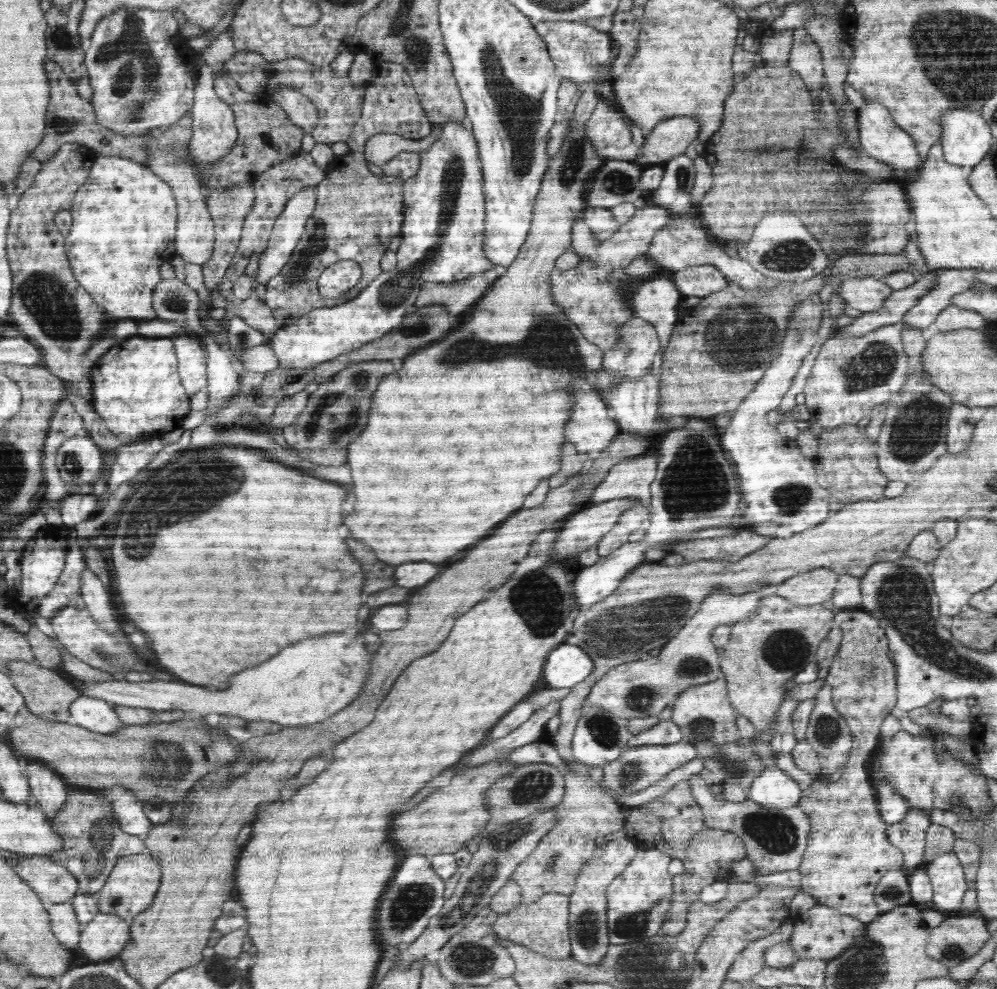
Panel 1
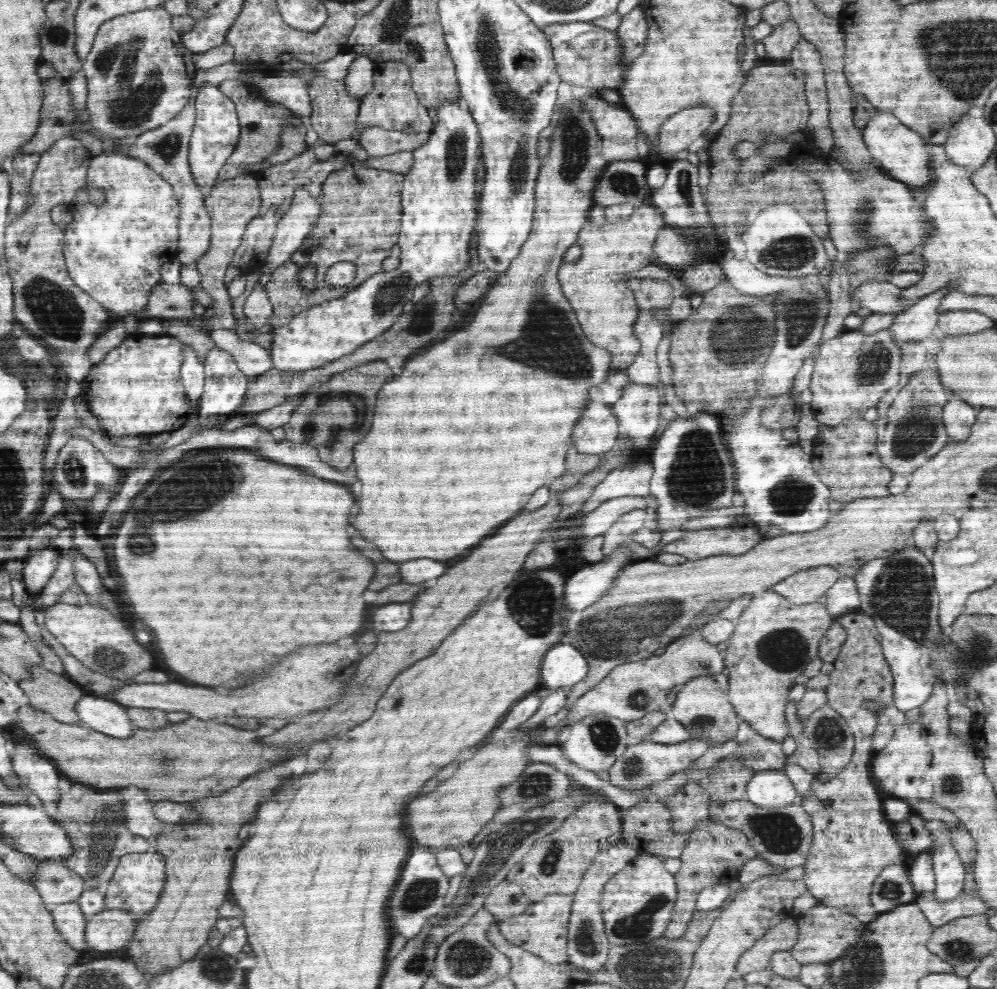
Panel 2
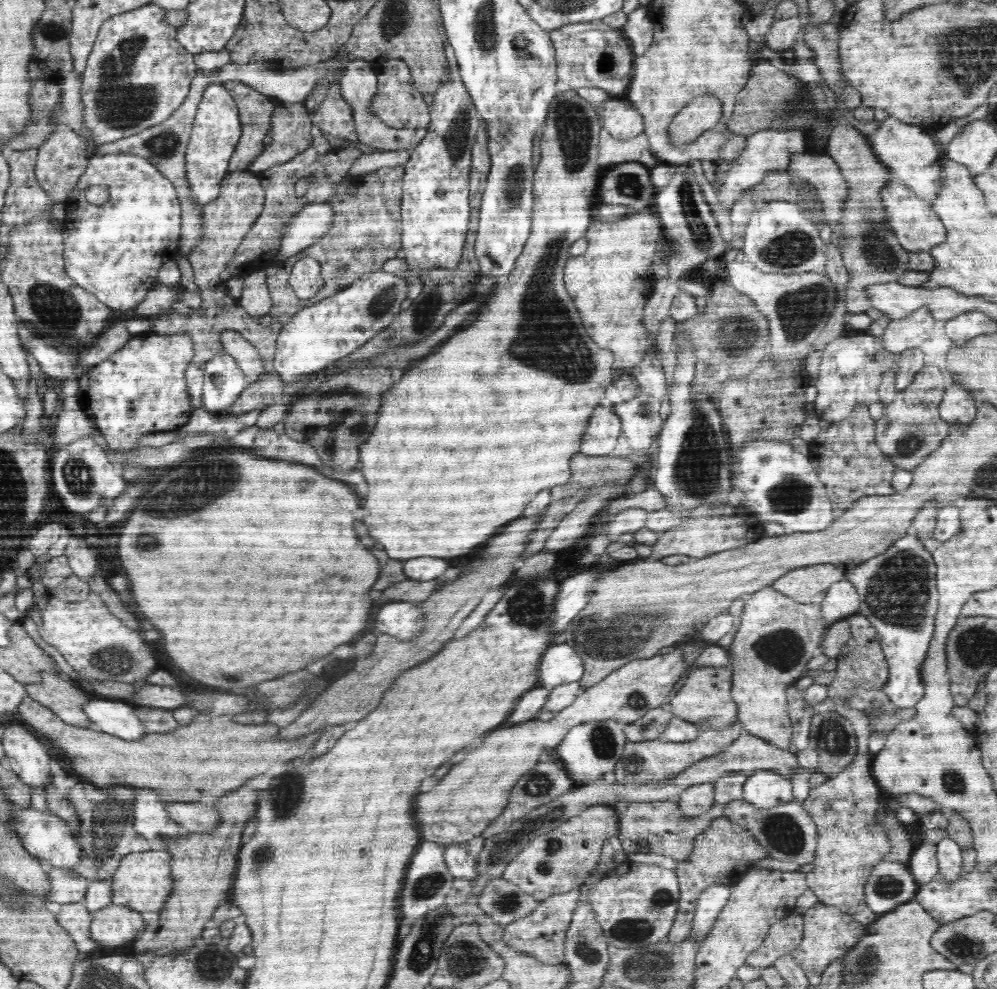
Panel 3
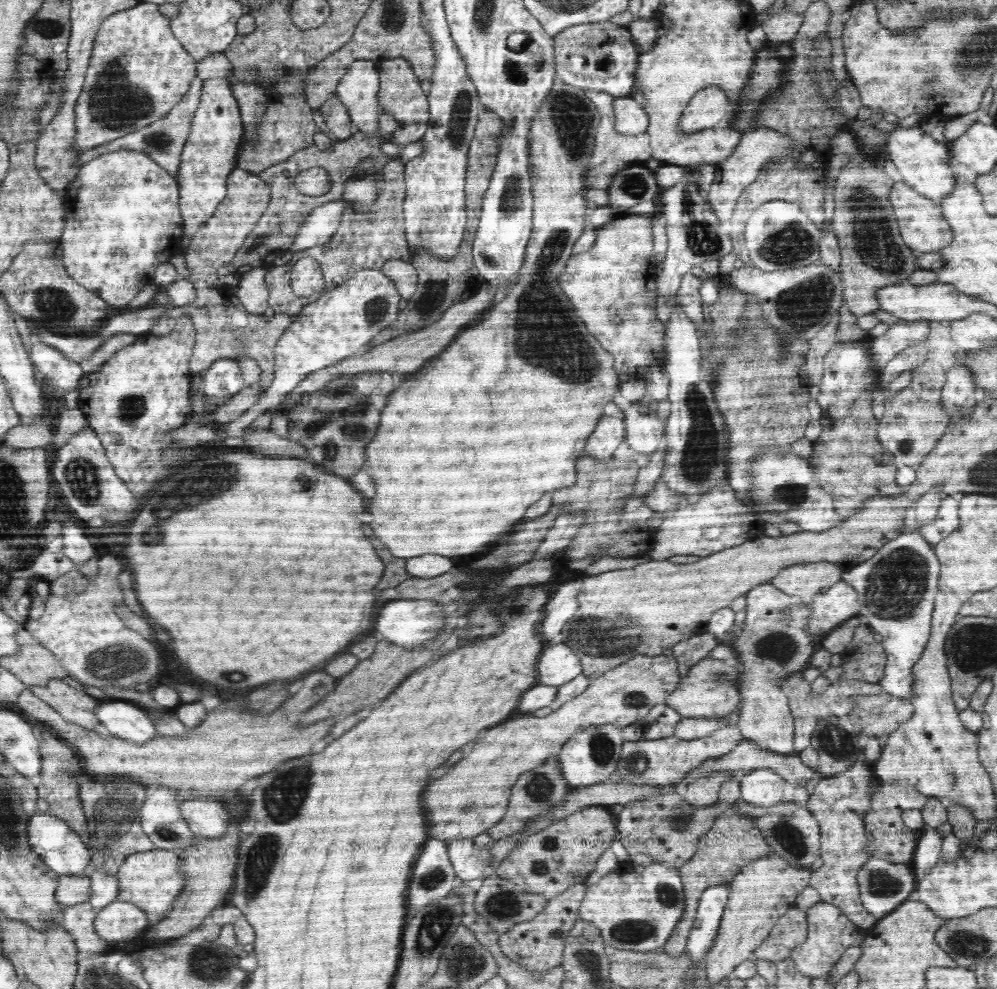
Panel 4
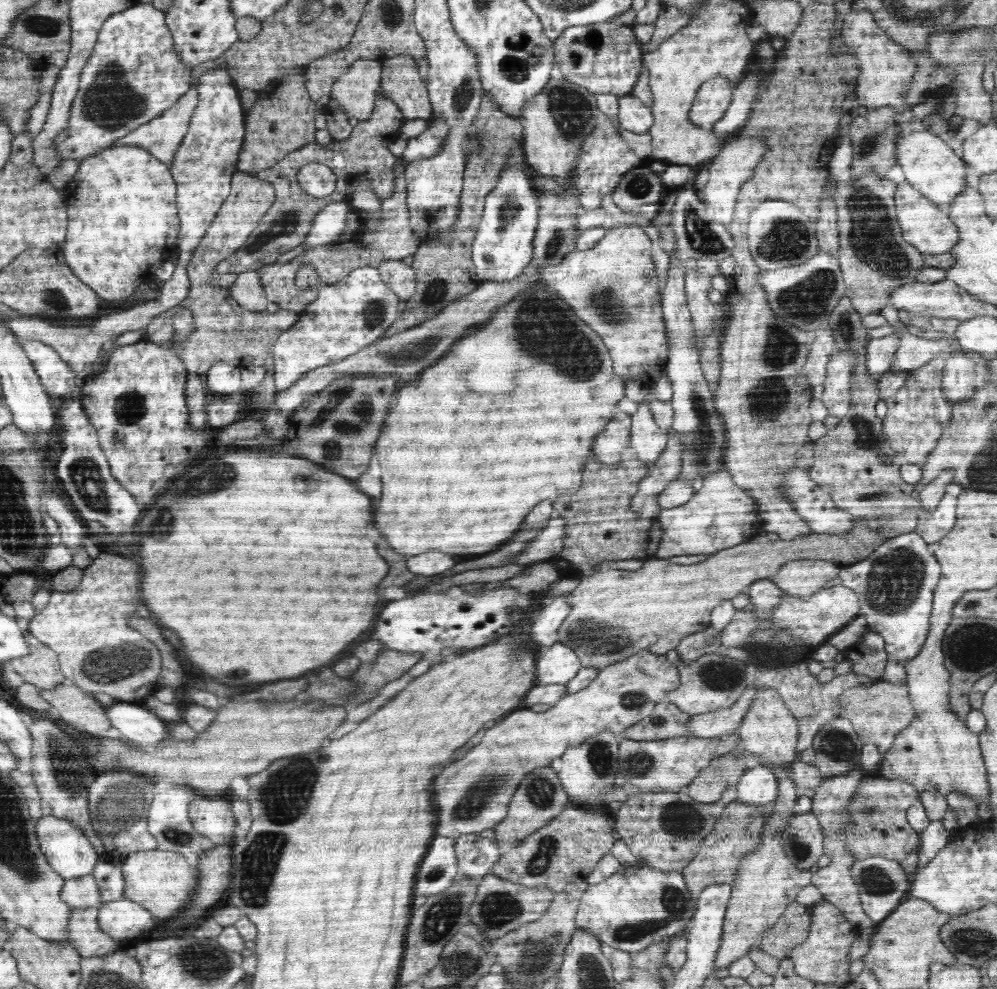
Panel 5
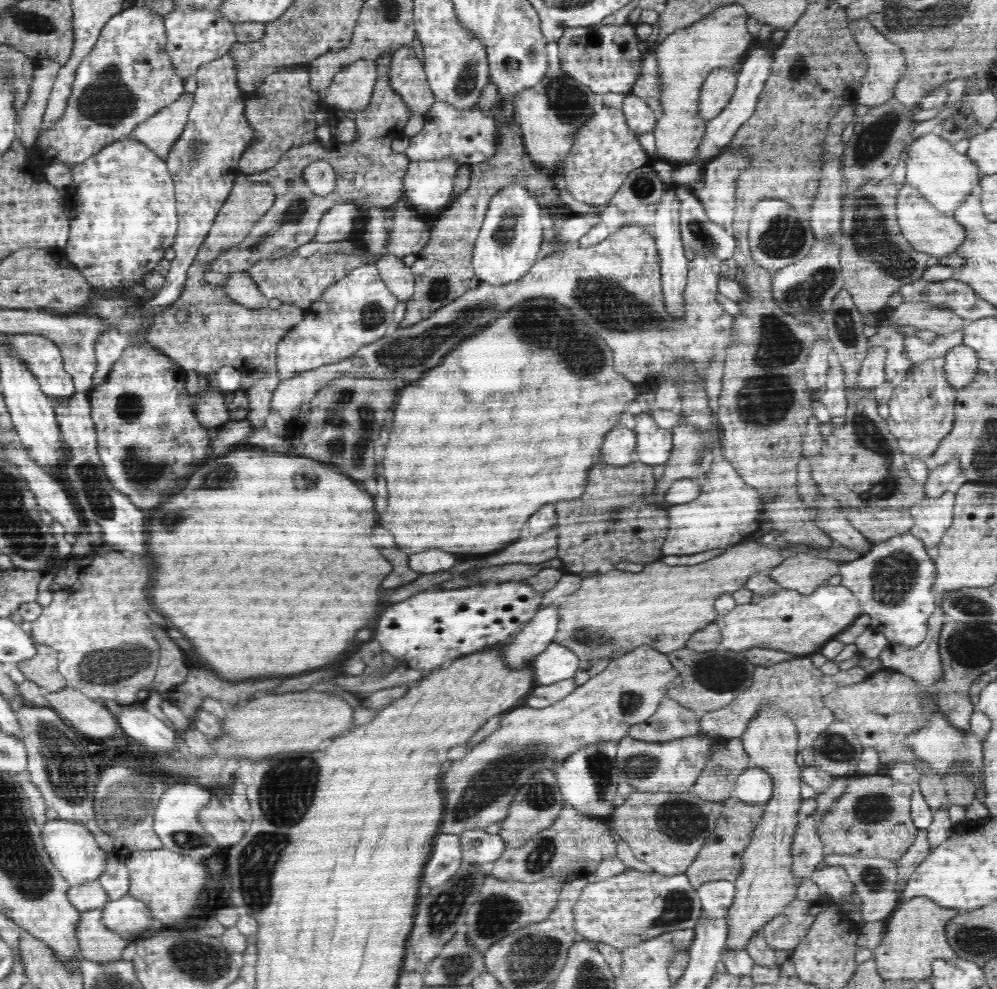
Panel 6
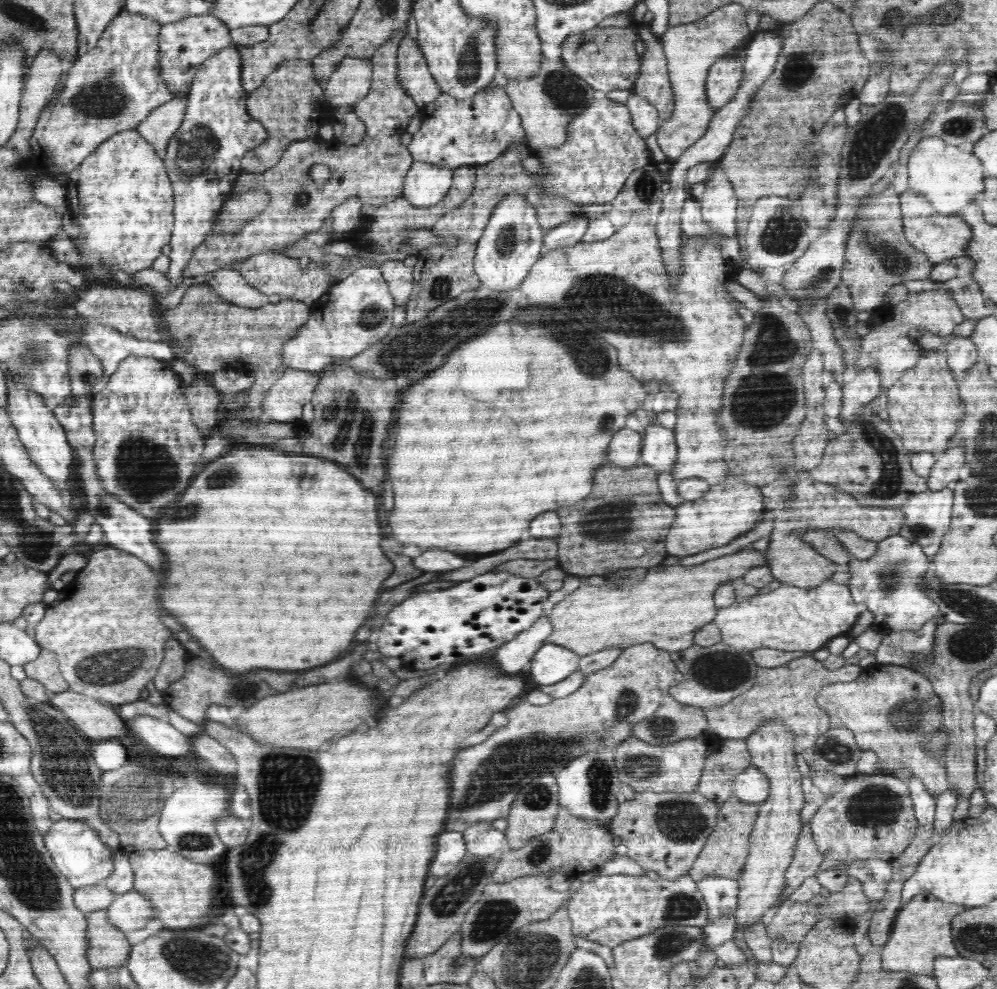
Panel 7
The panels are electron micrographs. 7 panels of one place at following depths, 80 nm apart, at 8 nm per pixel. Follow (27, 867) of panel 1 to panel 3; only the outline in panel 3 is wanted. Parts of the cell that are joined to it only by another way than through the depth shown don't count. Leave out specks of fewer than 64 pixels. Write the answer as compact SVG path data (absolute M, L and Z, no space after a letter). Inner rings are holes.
M51 867L47 868L47 873L50 879L50 886L45 900L47 900L48 903L53 902L55 905L61 906L63 904L72 904L83 900L90 886L90 880L80 876L73 869Z

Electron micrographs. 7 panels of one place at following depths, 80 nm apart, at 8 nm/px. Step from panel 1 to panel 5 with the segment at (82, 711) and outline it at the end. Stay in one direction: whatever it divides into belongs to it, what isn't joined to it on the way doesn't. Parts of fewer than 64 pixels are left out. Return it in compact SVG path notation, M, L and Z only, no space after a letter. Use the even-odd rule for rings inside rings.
M116 701L112 706L106 707L105 717L109 720L110 727L97 736L143 747L155 747L166 741L166 721L157 717L141 702L136 702L138 701Z

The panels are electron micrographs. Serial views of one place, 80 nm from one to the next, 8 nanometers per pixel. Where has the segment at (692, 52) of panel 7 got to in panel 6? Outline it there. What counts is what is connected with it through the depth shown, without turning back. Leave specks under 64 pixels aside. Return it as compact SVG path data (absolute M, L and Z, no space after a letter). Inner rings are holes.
M724 4L693 25L669 34L664 42L654 48L662 113L658 113L658 122L651 131L660 160L674 165L696 160L697 146L702 142L707 126L699 112L700 88L712 70L732 68L743 62L753 39L746 25L748 18L747 11L740 4Z

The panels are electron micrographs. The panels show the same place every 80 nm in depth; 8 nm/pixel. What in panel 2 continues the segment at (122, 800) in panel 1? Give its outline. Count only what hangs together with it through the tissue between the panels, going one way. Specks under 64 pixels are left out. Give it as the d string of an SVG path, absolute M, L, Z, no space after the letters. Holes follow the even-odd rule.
M138 792L123 802L123 817L126 828L150 842L149 853L156 853L156 835L168 830L173 824L160 822L152 812L146 792Z

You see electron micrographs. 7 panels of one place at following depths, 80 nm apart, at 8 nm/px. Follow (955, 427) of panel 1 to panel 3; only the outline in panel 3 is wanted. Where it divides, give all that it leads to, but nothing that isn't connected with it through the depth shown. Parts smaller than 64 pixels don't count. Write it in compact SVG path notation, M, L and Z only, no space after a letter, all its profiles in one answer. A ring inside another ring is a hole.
M959 384L948 385L939 404L939 415L948 424L961 424L962 430L968 428L972 418L976 418L978 404L968 394L969 390Z

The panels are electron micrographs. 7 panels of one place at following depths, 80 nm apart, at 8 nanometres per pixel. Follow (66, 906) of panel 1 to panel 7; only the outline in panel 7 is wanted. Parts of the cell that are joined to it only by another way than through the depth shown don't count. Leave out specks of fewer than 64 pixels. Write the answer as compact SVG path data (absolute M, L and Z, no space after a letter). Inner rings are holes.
M107 909L93 910L85 915L88 923L86 959L92 969L110 970L127 966L132 946L125 932L108 922Z

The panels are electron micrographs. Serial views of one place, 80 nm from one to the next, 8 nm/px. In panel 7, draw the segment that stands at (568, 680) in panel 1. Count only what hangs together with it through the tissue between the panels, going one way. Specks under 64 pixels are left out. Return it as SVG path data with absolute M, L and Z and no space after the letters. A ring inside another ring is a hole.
M544 643L530 660L525 674L532 686L553 685L579 670L580 657L563 646Z

